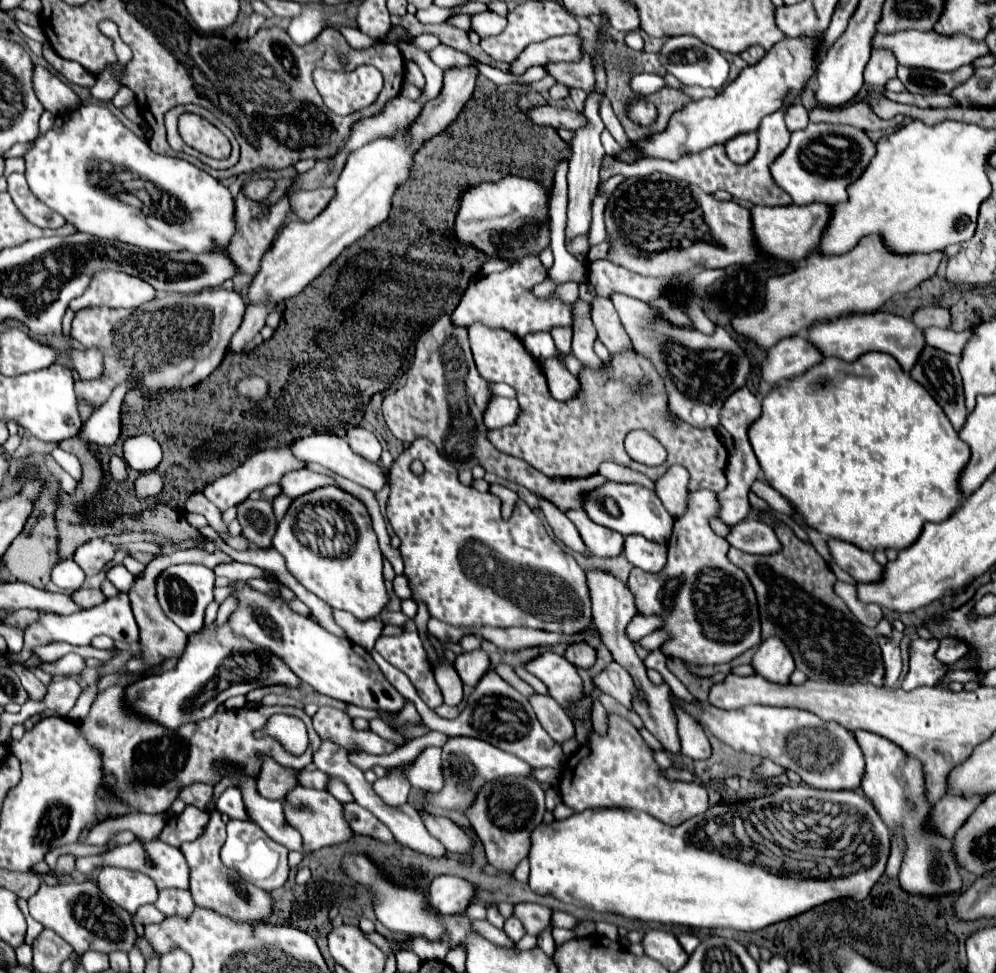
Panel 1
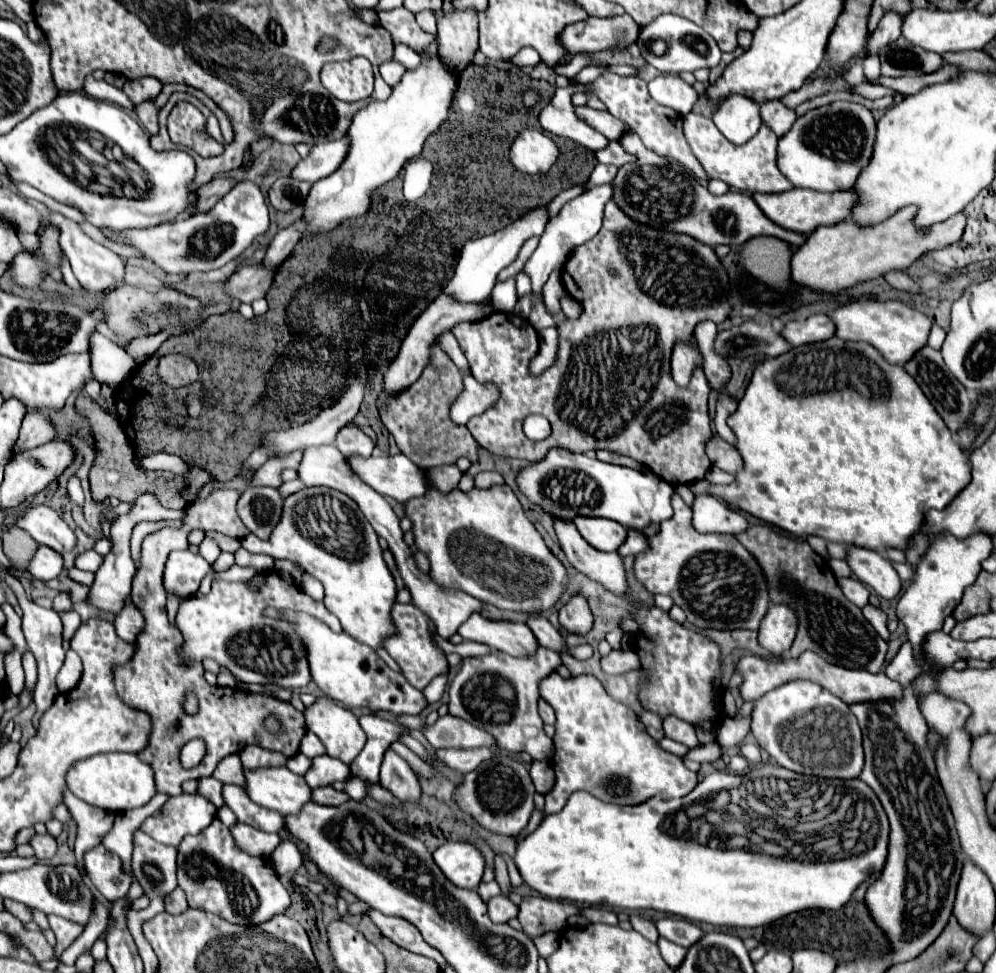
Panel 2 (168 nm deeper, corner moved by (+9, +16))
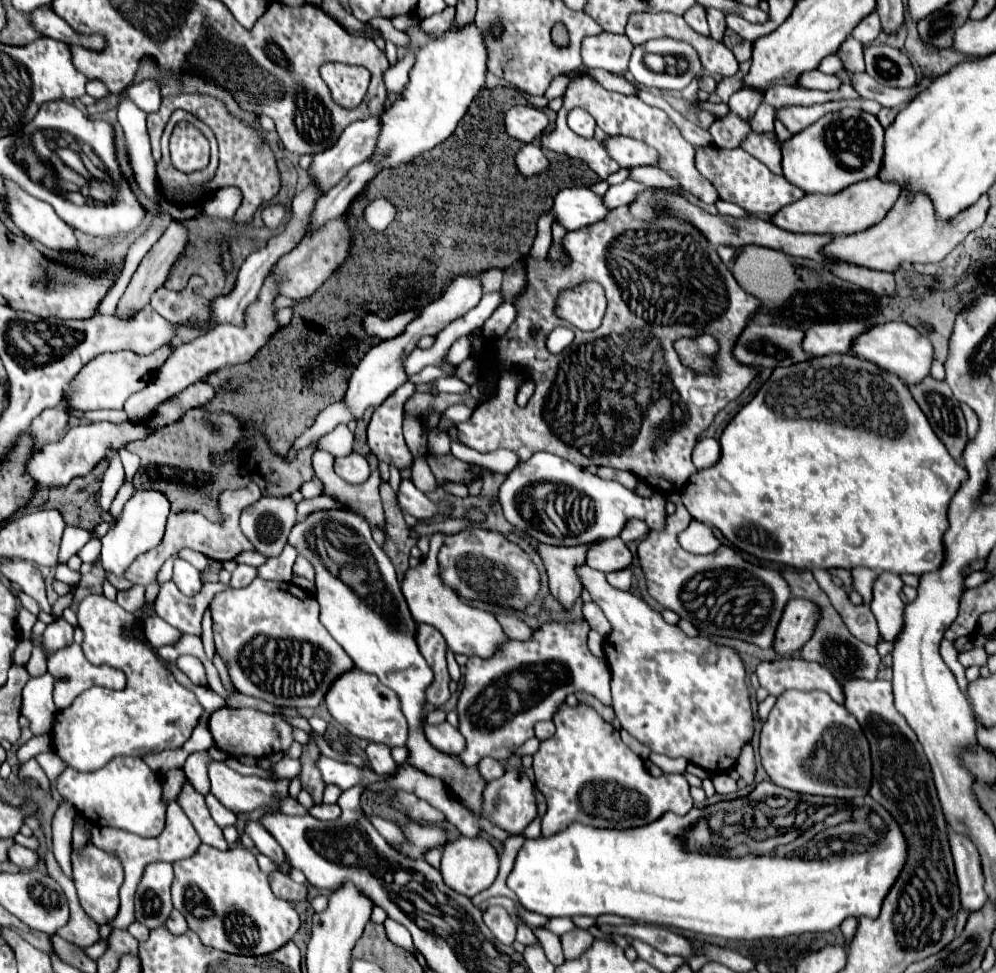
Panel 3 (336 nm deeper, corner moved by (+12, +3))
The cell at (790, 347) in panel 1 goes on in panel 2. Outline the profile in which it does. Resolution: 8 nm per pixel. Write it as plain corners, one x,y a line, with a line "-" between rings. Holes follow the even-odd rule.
814,314
804,322
788,322
782,328
782,336
792,346
802,346
810,342
822,342
834,336
836,324
828,314

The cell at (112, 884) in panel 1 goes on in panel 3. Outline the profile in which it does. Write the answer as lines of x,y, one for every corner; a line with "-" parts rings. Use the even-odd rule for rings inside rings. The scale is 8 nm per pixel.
85,845
79,853
71,855
73,881
85,913
99,925
111,921
119,911
119,887
123,883
123,867
117,857
101,851
95,845

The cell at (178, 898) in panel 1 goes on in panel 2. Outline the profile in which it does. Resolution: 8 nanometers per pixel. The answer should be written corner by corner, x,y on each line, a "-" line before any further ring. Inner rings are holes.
176,888
174,892
170,892
170,896
166,896
164,904
166,904
166,912
170,912
170,914
182,914
184,910
188,910
188,902
186,902
182,888

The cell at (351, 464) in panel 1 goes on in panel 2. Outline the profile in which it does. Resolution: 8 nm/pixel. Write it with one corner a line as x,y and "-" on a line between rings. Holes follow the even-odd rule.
402,454
348,460
348,464
352,464
356,474
376,492
390,496
402,504
426,494
424,472

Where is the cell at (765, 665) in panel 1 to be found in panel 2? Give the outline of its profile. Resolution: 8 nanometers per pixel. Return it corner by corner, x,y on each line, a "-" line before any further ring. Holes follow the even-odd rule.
772,604
760,624
758,642
772,654
786,654
796,638
798,622
796,612
786,604

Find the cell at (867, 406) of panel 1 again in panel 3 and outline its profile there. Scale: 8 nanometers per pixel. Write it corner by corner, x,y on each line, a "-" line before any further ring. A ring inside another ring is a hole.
833,353
823,357
813,357
791,367
777,367
771,377
761,385
757,395
729,421
721,435
721,459
717,465
695,473
685,489
681,491
683,505
697,521
717,527
737,549
747,551
765,561
777,561
781,565
791,565
795,569
815,569
815,567
869,567
873,571
891,573
913,573
923,575
941,567
943,561
943,533
947,531
947,505
951,497
959,491
961,483
967,479
965,467
955,463
955,459
943,449
943,443
935,437
927,417
915,405
907,385
889,371
879,369
875,363
863,361
851,353

